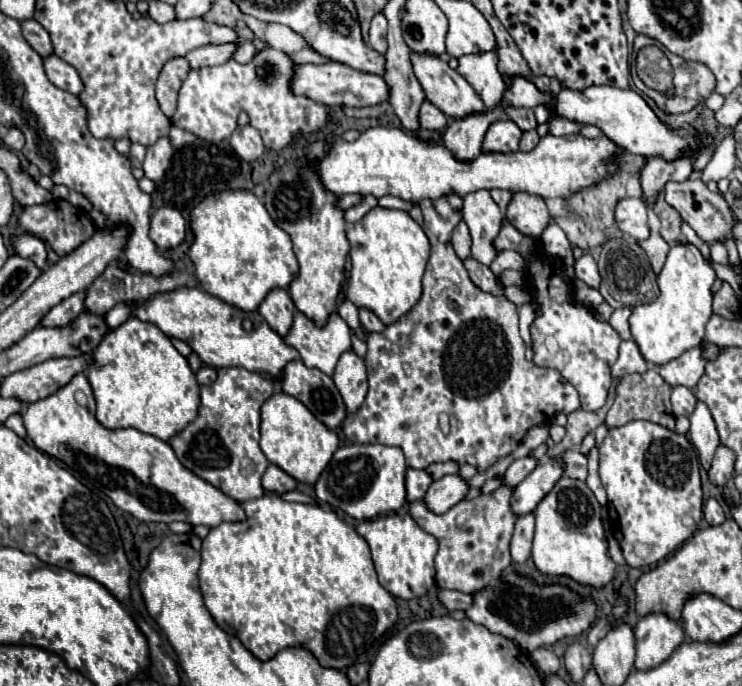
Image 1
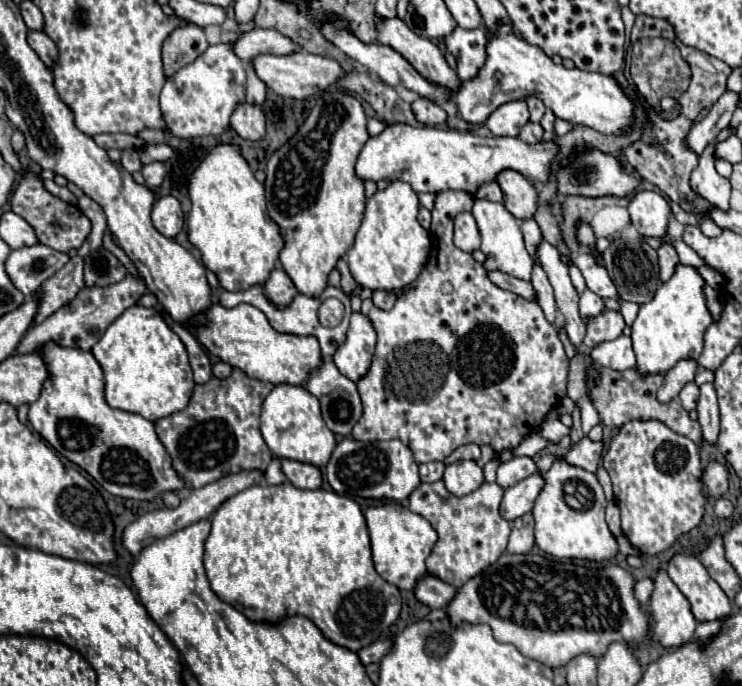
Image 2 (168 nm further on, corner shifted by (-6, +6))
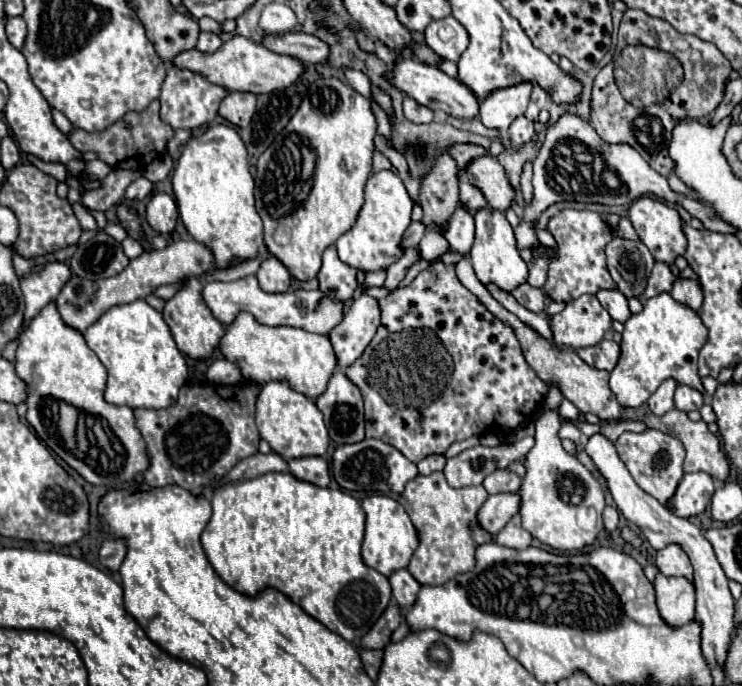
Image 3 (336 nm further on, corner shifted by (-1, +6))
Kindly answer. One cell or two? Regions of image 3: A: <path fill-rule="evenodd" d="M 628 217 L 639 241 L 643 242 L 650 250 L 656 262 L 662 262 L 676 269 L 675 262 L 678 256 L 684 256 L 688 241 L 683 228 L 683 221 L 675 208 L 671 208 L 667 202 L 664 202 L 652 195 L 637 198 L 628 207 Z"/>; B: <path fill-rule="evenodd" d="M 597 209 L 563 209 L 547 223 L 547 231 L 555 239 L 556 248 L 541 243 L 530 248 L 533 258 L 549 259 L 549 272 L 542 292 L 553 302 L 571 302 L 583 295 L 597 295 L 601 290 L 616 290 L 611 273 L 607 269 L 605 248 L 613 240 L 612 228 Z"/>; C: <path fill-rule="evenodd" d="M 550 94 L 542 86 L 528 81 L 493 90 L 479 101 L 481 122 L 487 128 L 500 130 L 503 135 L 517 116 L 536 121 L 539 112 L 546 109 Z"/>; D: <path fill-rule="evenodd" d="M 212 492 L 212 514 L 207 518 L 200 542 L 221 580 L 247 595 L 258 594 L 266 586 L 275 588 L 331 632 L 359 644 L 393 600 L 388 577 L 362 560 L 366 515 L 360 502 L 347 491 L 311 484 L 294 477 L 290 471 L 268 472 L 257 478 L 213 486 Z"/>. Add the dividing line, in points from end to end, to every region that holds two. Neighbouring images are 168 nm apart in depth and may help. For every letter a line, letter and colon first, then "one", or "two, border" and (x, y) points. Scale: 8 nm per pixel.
A: one
B: one
C: two, border (533, 84), (529, 100), (524, 115)
D: one

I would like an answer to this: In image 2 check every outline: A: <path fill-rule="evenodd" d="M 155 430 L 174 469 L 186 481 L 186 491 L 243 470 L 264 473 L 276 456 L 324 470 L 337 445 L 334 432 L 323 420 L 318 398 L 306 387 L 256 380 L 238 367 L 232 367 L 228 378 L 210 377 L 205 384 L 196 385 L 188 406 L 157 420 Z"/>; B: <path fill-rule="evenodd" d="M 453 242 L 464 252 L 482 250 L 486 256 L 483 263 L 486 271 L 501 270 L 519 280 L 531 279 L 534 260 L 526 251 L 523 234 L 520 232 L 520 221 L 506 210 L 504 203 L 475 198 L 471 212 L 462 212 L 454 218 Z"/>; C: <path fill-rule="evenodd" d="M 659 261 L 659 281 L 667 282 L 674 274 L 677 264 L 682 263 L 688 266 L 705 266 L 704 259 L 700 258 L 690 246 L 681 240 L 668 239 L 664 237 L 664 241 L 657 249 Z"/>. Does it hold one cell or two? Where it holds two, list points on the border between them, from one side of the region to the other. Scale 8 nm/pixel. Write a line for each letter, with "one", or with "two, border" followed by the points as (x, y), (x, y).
A: two, border (274, 384), (263, 400), (259, 416), (261, 436), (273, 456)
B: two, border (471, 212), (477, 225), (480, 248)
C: two, border (664, 241), (667, 241), (673, 247), (679, 262)

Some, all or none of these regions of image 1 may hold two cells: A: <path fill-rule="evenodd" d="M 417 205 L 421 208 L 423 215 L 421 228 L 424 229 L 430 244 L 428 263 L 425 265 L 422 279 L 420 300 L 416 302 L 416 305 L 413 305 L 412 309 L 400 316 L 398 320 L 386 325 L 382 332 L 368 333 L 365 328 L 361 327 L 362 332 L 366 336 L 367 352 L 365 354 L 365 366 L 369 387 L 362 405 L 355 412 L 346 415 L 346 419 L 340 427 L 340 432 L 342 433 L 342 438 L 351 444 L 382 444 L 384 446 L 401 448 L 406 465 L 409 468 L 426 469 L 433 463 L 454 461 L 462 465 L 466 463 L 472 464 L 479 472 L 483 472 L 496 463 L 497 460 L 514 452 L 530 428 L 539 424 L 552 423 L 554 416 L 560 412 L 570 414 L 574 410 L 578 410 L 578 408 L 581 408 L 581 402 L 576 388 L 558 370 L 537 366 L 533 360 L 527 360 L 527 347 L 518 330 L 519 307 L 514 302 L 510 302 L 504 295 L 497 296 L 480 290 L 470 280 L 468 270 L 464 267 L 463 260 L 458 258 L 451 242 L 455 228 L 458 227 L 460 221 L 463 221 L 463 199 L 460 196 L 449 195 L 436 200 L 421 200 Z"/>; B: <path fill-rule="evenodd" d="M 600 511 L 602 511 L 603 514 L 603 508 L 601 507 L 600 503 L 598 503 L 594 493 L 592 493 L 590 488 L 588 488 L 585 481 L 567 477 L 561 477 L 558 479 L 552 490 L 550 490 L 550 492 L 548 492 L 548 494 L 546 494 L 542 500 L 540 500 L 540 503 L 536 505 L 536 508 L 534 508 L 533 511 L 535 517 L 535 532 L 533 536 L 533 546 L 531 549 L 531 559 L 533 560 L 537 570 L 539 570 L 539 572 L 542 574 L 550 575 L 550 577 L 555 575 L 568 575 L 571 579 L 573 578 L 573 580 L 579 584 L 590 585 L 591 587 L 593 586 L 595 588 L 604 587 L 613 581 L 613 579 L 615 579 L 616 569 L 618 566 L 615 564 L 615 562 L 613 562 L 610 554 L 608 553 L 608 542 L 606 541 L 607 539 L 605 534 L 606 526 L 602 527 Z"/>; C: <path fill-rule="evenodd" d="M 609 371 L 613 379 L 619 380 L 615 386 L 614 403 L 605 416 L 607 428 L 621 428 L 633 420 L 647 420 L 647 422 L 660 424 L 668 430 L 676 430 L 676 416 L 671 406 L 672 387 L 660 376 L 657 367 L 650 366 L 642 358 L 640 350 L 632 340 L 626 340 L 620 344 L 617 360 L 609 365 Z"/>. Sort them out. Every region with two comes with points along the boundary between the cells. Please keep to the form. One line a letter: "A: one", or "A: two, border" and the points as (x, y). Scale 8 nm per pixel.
A: one
B: one
C: two, border (650, 366), (643, 372), (628, 373), (619, 379)

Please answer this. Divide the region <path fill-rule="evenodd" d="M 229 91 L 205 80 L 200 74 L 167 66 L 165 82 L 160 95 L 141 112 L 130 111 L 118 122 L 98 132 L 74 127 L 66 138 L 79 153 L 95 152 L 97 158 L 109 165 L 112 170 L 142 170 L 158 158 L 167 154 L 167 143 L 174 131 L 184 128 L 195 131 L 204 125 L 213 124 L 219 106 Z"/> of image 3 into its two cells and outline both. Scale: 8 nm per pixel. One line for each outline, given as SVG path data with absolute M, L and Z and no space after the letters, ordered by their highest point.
M167 66L165 82L161 88L160 118L174 131L184 128L195 131L204 125L213 124L218 115L219 106L229 91L205 80L200 74L189 70L180 70L175 66Z
M155 98L149 106L141 112L130 111L118 122L98 132L86 132L86 130L74 127L66 138L73 148L79 153L87 151L95 152L97 158L109 165L112 170L142 170L158 158L167 154L167 143L174 136L174 129L166 125L160 118L160 100Z

